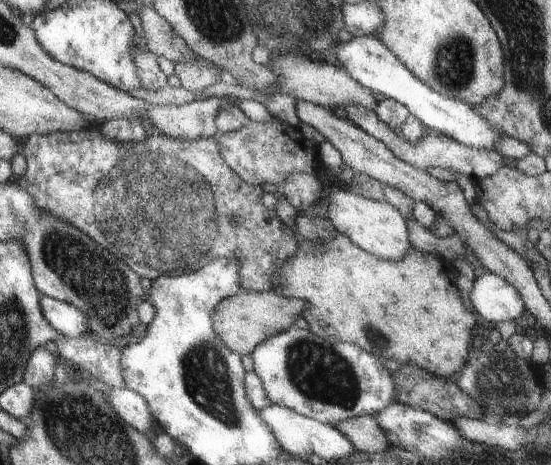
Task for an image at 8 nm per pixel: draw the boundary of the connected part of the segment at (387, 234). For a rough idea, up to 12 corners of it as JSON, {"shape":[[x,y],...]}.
{"shape":[[333,188],[325,218],[363,250],[401,260],[413,248],[391,202]]}

